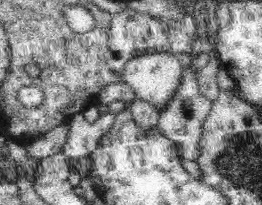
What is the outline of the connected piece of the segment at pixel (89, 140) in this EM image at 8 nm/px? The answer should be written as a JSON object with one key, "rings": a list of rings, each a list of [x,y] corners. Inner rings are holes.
{"rings":[[[84,112],[72,115],[68,123],[71,124],[69,137],[60,152],[68,159],[72,172],[85,177],[91,171],[91,152],[97,147],[98,139],[109,129],[116,114],[113,112],[99,114],[95,123],[85,120]]]}

